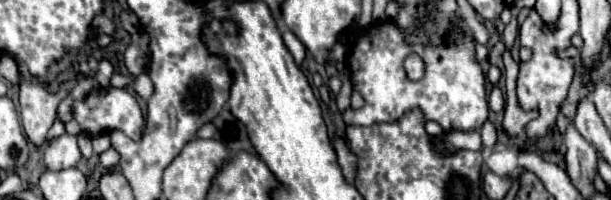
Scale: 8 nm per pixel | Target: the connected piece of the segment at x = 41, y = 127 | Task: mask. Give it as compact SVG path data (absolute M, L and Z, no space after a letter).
M92 55L88 57L89 74L78 73L73 78L60 84L58 93L48 93L44 87L30 85L30 73L22 61L16 61L20 65L20 71L24 75L24 83L20 85L20 115L22 125L28 135L28 139L34 145L42 145L46 139L46 133L50 125L56 119L58 103L68 96L73 87L84 77L95 77L98 71L98 62Z

